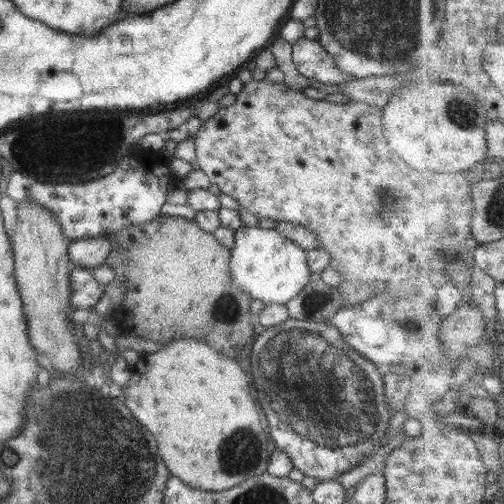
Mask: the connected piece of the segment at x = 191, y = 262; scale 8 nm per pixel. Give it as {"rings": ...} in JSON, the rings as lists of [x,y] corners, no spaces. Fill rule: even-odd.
{"rings":[[[159,215],[157,218],[151,220],[151,222],[145,222],[141,224],[135,224],[135,226],[129,226],[129,228],[121,228],[121,230],[117,230],[117,232],[111,232],[110,235],[104,235],[101,237],[107,242],[111,243],[111,245],[115,245],[115,250],[111,250],[108,255],[105,257],[104,266],[111,269],[113,271],[113,275],[115,275],[114,280],[119,282],[121,288],[123,288],[123,300],[121,305],[117,306],[117,310],[113,312],[113,316],[111,315],[111,320],[117,320],[117,324],[119,324],[120,335],[125,336],[127,334],[131,334],[131,336],[139,336],[139,338],[145,338],[145,340],[175,340],[175,338],[205,338],[205,340],[209,340],[209,342],[217,342],[217,344],[221,344],[221,346],[217,346],[217,348],[227,348],[227,350],[223,350],[225,354],[229,354],[229,356],[235,356],[249,340],[251,340],[251,336],[253,336],[252,329],[252,319],[249,317],[249,303],[251,299],[245,293],[238,291],[234,288],[234,282],[229,275],[229,264],[228,260],[230,257],[230,251],[227,251],[223,246],[220,246],[212,234],[203,233],[195,224],[195,222],[191,222],[181,216],[175,216],[175,220],[173,218],[169,218],[167,215],[161,215],[161,262],[157,262],[157,254],[159,254]],[[231,292],[235,292],[237,294],[237,298],[225,298],[227,294],[231,294]]]}

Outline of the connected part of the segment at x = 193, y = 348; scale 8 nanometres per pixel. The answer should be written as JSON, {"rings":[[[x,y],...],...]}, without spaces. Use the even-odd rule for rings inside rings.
{"rings":[[[181,340],[159,352],[141,356],[131,368],[129,382],[123,386],[125,408],[151,432],[159,456],[171,476],[177,476],[187,486],[208,492],[223,491],[266,470],[270,457],[267,452],[269,438],[261,428],[253,402],[257,400],[257,394],[252,386],[251,370],[249,363],[237,364],[231,358],[213,354],[209,344],[205,346],[197,340]],[[239,363],[244,364],[245,372],[239,370]]]}

